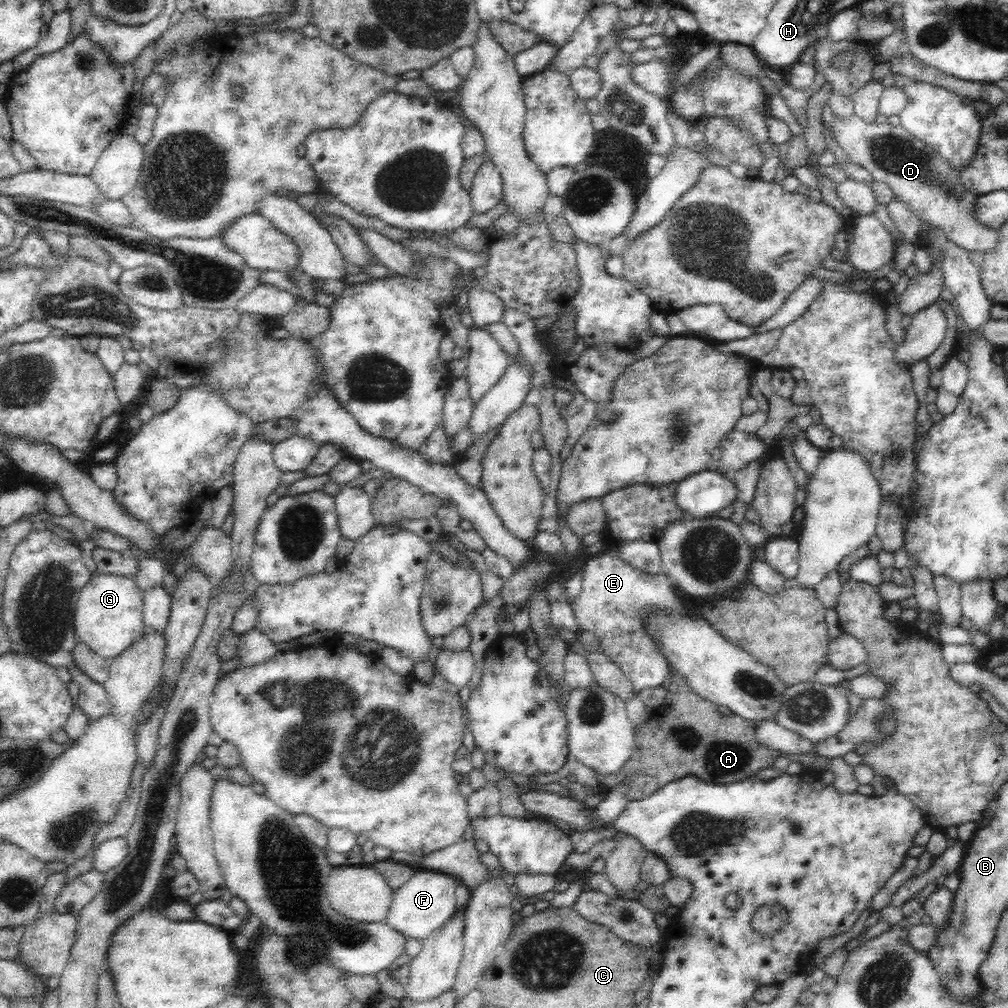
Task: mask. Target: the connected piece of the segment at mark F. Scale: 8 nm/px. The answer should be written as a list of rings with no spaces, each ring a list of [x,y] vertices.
[[[416,869],[415,874],[400,888],[394,890],[385,923],[406,938],[428,938],[437,928],[446,924],[458,910],[456,906],[456,878],[432,869]]]

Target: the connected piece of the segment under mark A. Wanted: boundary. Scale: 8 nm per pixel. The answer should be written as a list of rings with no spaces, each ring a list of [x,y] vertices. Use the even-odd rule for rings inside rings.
[[[672,672],[671,684],[667,691],[664,704],[651,710],[648,719],[635,728],[635,749],[626,764],[618,772],[595,776],[601,789],[608,792],[629,780],[629,785],[625,788],[625,797],[631,801],[650,796],[665,784],[683,779],[690,774],[704,782],[728,784],[754,776],[758,770],[772,766],[774,760],[782,754],[782,751],[770,750],[756,740],[755,724],[752,721],[742,719],[734,713],[730,715],[721,713],[718,705],[694,692],[679,672]]]

